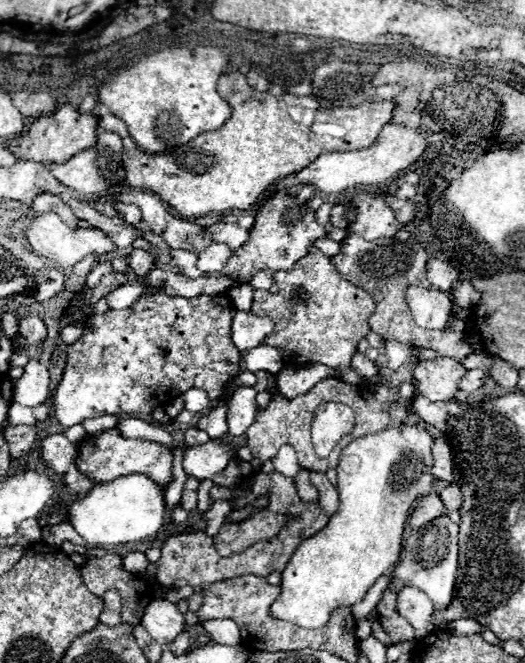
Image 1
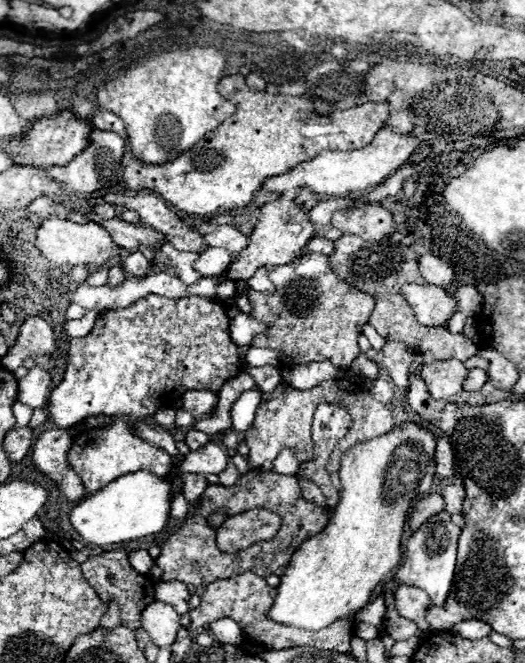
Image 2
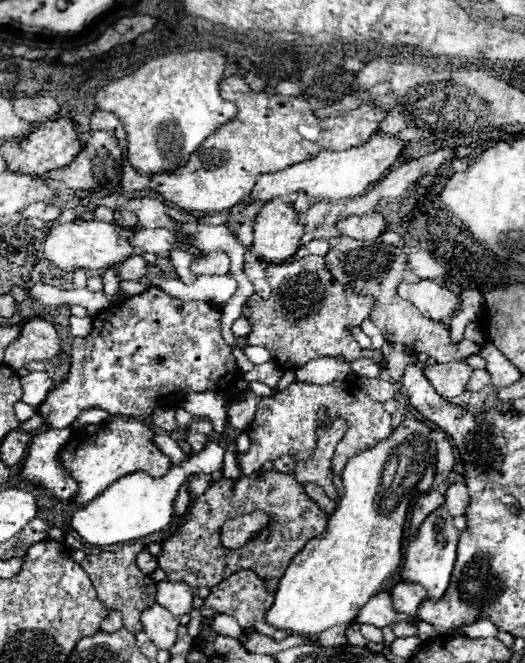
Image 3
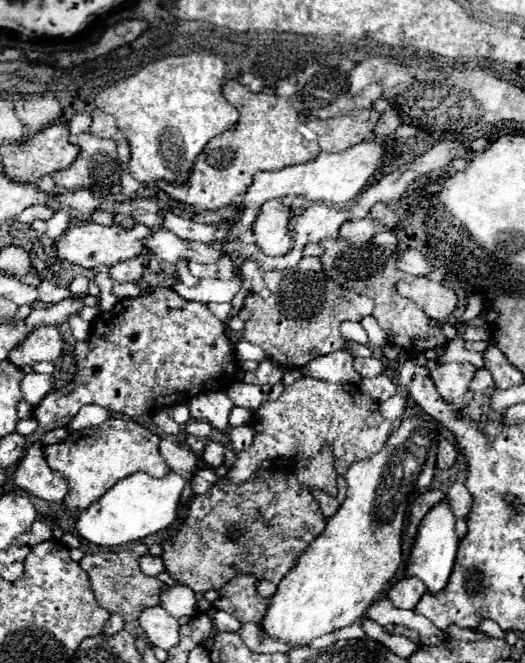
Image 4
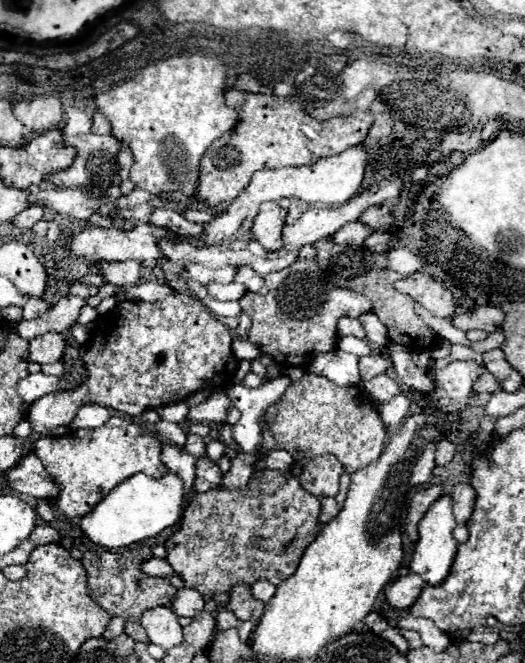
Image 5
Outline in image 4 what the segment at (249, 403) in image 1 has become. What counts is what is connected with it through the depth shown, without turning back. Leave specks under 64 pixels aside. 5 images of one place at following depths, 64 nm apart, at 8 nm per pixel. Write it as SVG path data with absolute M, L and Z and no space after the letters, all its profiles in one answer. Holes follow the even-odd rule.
M232 408L232 412L230 412L230 426L240 426L240 424L244 424L244 422L248 422L250 420L250 410L246 410L246 408Z

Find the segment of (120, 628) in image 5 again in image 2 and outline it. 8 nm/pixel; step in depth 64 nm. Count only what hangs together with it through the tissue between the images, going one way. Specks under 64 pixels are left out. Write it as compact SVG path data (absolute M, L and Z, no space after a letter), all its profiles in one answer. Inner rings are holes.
M112 602L112 604L108 606L108 612L102 616L100 626L106 628L106 630L114 630L114 628L118 628L120 624L122 624L122 620L120 620L120 608L118 608L116 602Z

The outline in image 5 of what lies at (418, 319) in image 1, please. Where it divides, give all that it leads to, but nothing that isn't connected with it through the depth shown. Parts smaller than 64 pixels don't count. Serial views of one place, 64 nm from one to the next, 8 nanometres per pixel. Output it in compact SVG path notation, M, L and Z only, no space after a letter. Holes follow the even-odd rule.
M416 272L408 278L396 280L394 288L402 294L412 296L416 302L420 302L436 318L448 318L448 316L454 314L456 302L452 298L452 292L446 290L432 276Z

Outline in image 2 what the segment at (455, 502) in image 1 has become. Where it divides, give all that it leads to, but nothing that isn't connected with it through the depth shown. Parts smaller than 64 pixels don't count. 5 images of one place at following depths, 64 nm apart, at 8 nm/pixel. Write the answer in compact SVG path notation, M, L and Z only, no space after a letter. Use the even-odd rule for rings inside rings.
M450 484L450 486L446 486L446 490L442 492L442 498L444 498L444 502L446 502L446 508L444 508L444 510L446 510L448 514L456 514L456 512L462 510L466 492L464 492L462 486Z

